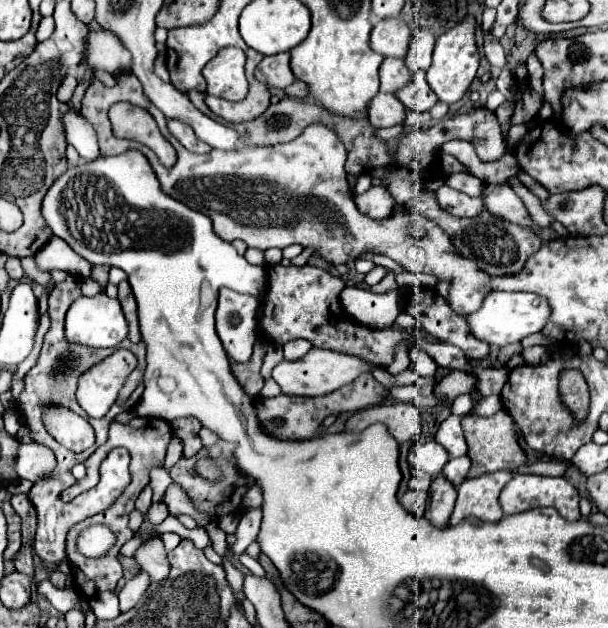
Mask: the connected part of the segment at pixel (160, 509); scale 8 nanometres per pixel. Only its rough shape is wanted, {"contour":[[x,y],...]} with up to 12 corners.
{"contour":[[157,502],[147,512],[149,524],[161,524],[169,512],[165,502]]}

